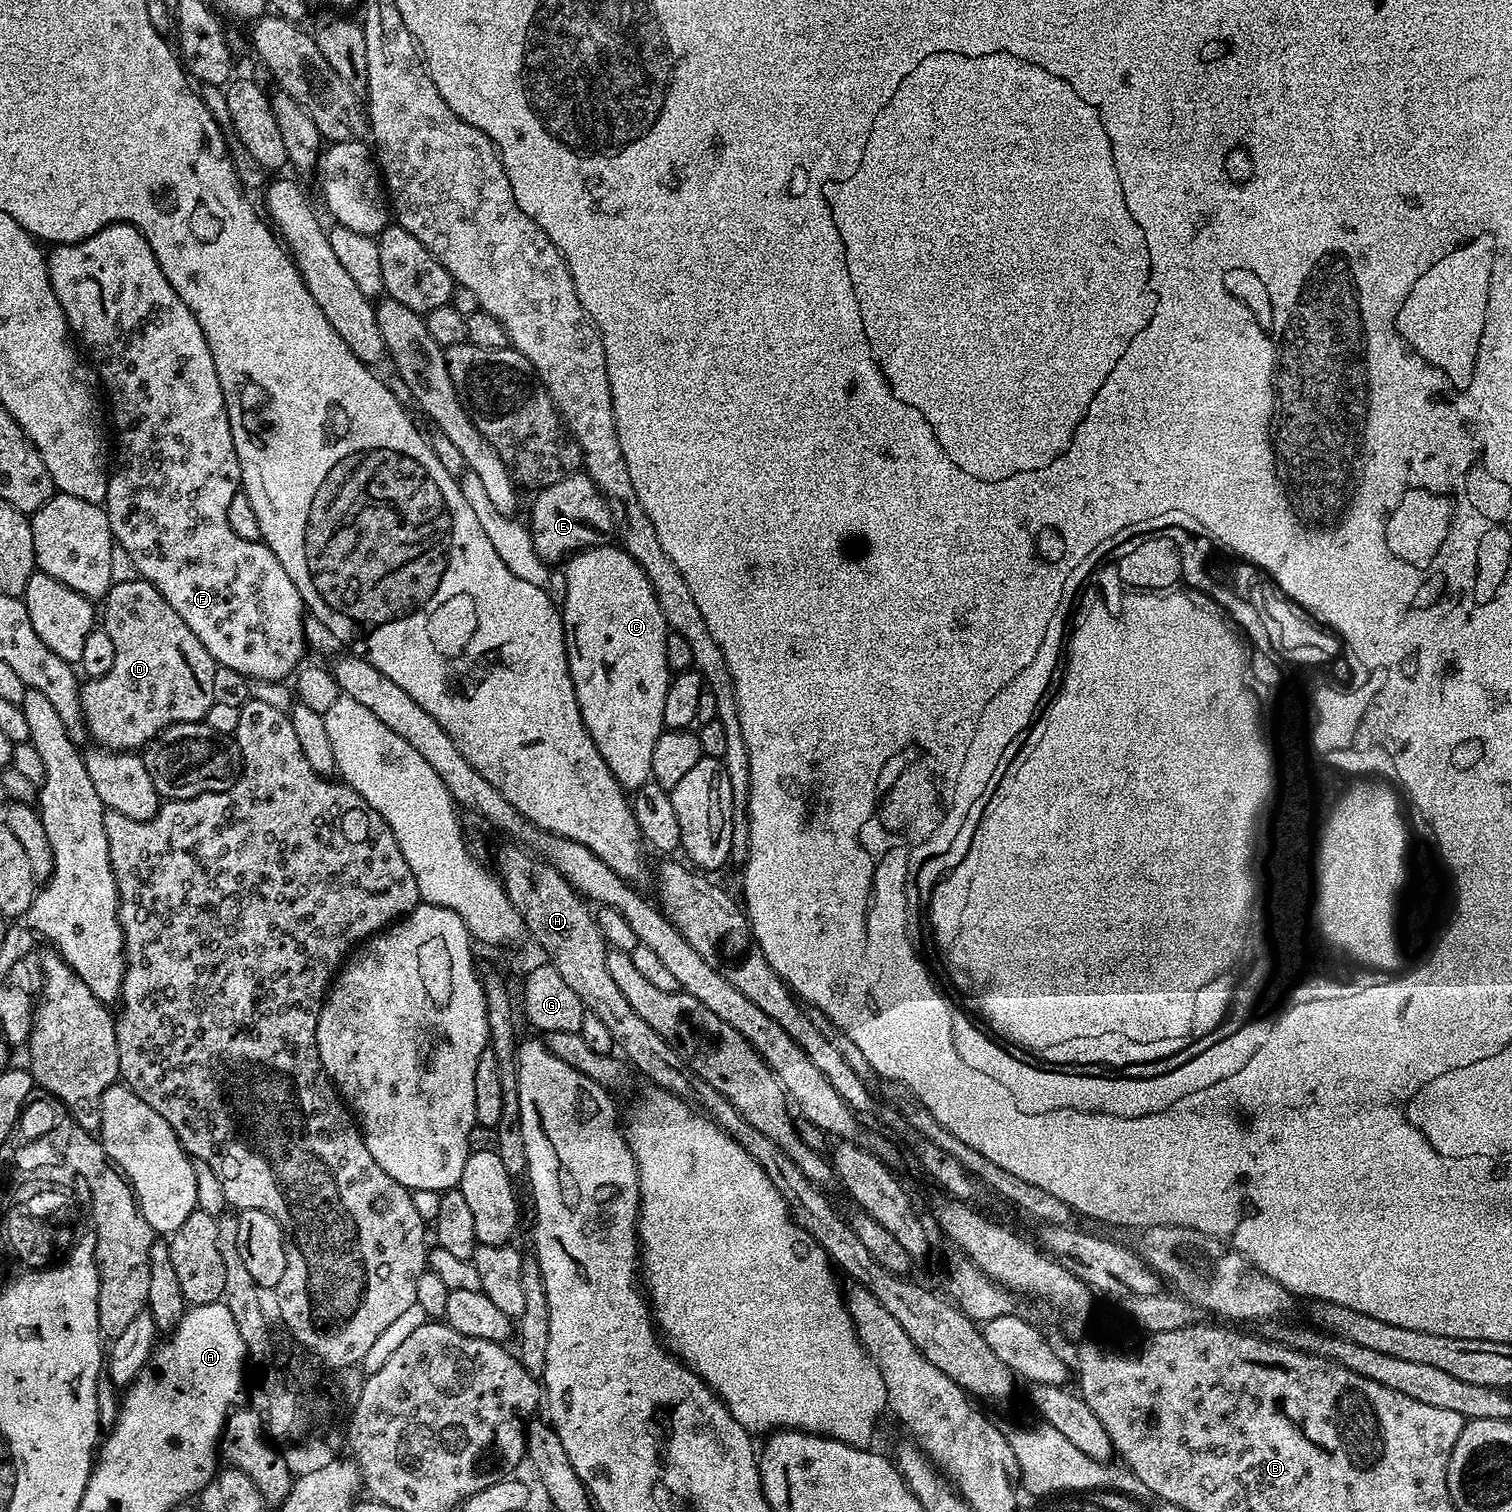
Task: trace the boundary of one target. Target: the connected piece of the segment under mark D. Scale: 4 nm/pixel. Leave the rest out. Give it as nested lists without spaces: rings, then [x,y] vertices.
[[[117,579],[108,589],[108,595],[103,601],[103,604],[105,603],[104,608],[102,604],[102,626],[106,630],[106,634],[110,634],[110,642],[114,642],[114,666],[110,666],[110,670],[106,670],[106,674],[89,679],[80,690],[80,701],[84,711],[84,727],[88,729],[89,737],[99,747],[111,748],[114,752],[136,752],[143,749],[163,728],[169,728],[172,724],[195,724],[203,721],[204,715],[210,710],[210,706],[216,703],[214,698],[214,670],[218,665],[216,661],[210,658],[206,646],[202,646],[202,642],[198,642],[198,638],[194,638],[194,630],[190,630],[190,626],[186,626],[186,622],[182,622],[182,618],[178,618],[178,610],[174,610],[174,606],[170,606],[170,602],[166,602],[166,598],[162,598],[162,594],[158,594],[158,590],[149,580],[131,579]]]

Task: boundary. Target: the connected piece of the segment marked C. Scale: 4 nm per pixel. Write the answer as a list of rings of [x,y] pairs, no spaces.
[[[619,546],[586,548],[575,553],[564,566],[564,604],[562,600],[564,641],[566,642],[566,654],[568,655],[568,672],[572,675],[572,681],[574,682],[582,722],[586,726],[590,738],[594,738],[594,746],[598,746],[598,754],[602,754],[606,766],[610,766],[610,774],[614,774],[614,778],[621,788],[635,790],[650,780],[652,774],[650,758],[654,755],[654,742],[658,742],[660,733],[665,731],[662,709],[666,702],[666,690],[670,679],[670,669],[666,662],[666,642],[670,635],[670,629],[666,618],[662,614],[662,606],[658,606],[658,598],[650,586],[650,578],[646,578],[642,566],[638,566],[638,562],[634,562],[634,558],[630,558],[630,554],[626,554],[623,548]]]

